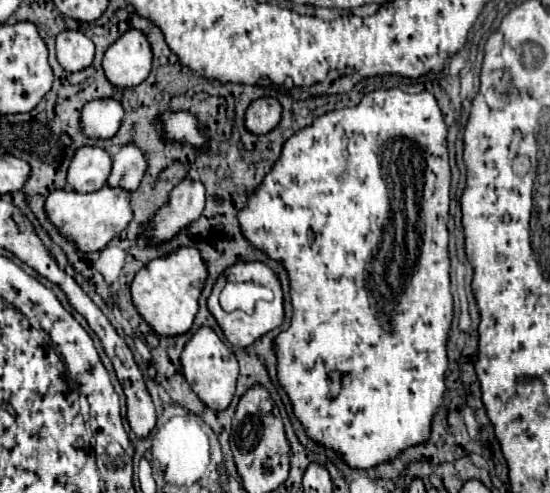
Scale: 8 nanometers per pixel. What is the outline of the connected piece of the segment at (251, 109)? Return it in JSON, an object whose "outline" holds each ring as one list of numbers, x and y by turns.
{"outline":[[262,97,252,101,252,105,248,105,244,113,244,125,250,133,262,135,272,131,280,123,280,113,282,113,282,105,276,99]]}

